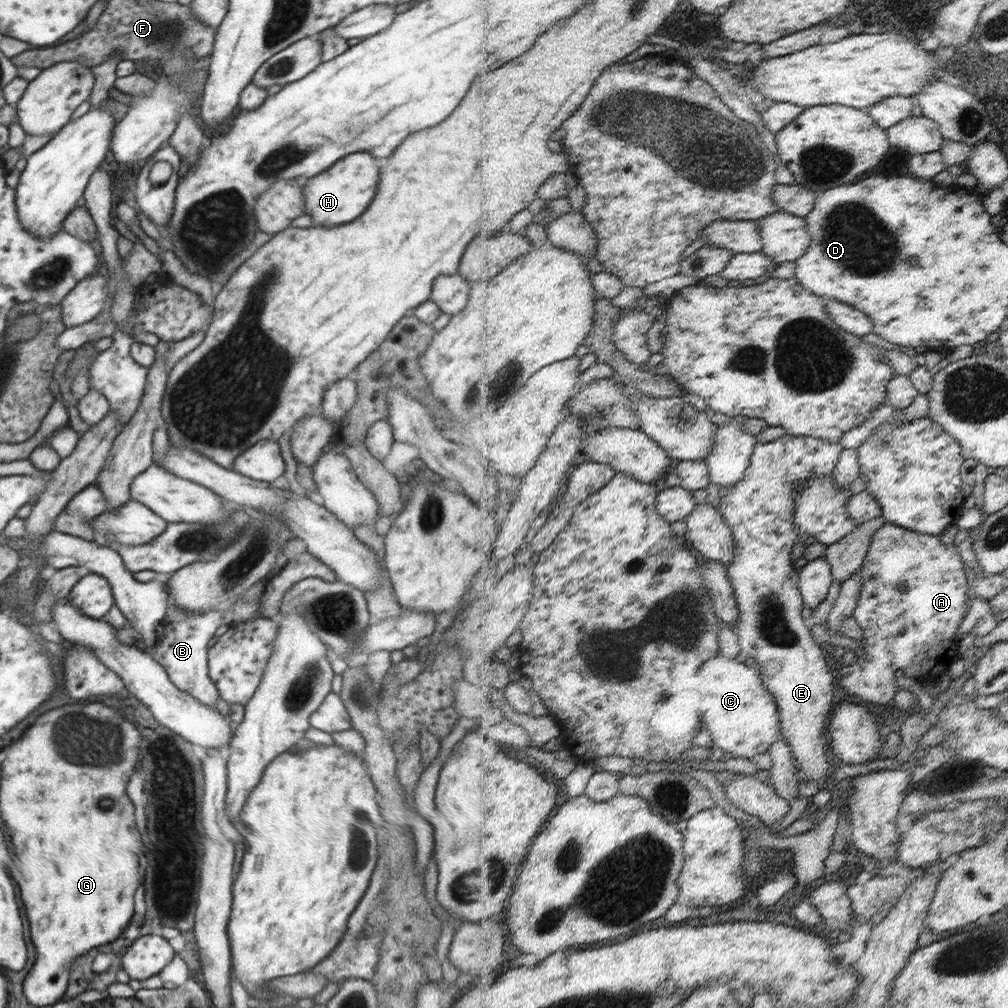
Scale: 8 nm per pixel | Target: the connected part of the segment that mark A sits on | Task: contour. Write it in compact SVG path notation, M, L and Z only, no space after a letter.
M886 523L874 536L868 559L861 570L864 590L855 618L863 629L865 649L857 653L857 660L850 665L838 665L838 683L850 694L860 696L865 703L891 704L900 692L898 670L904 670L907 678L928 684L938 682L958 657L958 640L954 640L966 613L966 570L962 556L954 544L944 544L940 536L914 531L896 523Z

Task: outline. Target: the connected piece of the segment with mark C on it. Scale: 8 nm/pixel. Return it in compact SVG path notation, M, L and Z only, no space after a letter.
M720 654L708 660L700 676L704 686L698 705L704 711L704 729L712 734L713 746L736 757L748 758L772 750L774 742L782 735L782 719L777 698L766 686L761 669Z

